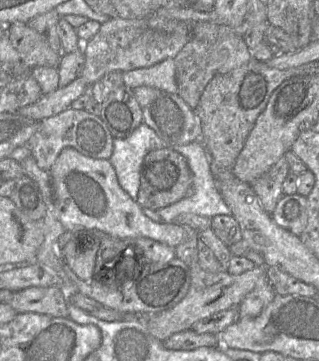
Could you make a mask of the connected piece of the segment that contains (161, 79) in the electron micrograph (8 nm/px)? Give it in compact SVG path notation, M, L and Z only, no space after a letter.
M165 59L151 67L123 73L123 84L131 89L148 86L168 93L178 94L175 59Z

